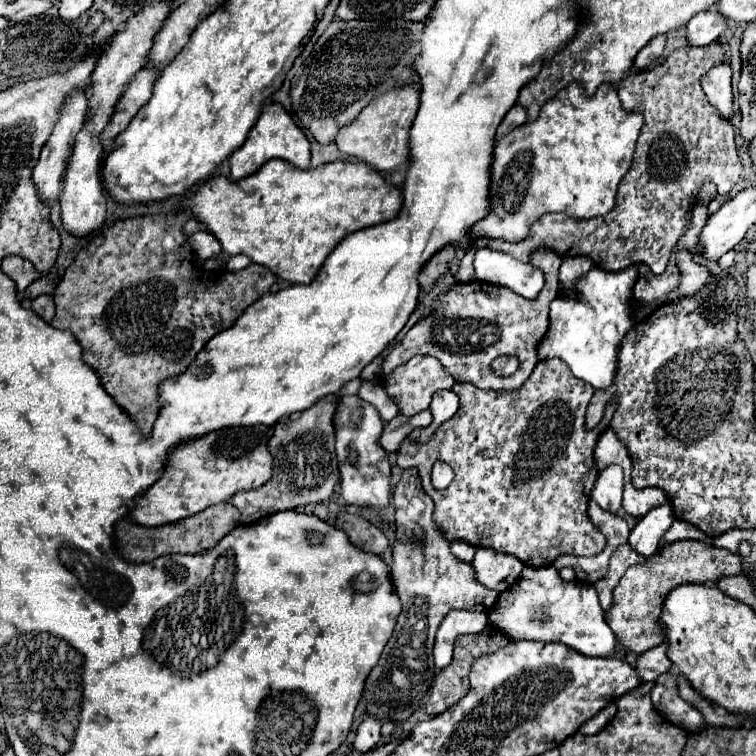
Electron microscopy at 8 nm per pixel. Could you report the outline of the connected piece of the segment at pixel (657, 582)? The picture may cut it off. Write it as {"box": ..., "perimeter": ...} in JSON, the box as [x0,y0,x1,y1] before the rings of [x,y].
{"box":[606,540,742,654],"perimeter":[[[680,540],[660,548],[648,558],[646,564],[628,568],[618,586],[614,588],[614,606],[606,612],[608,626],[616,632],[616,638],[628,650],[642,654],[666,640],[666,632],[660,624],[660,614],[666,596],[682,584],[716,584],[724,576],[738,576],[742,572],[740,556],[704,544],[698,540]]]}

